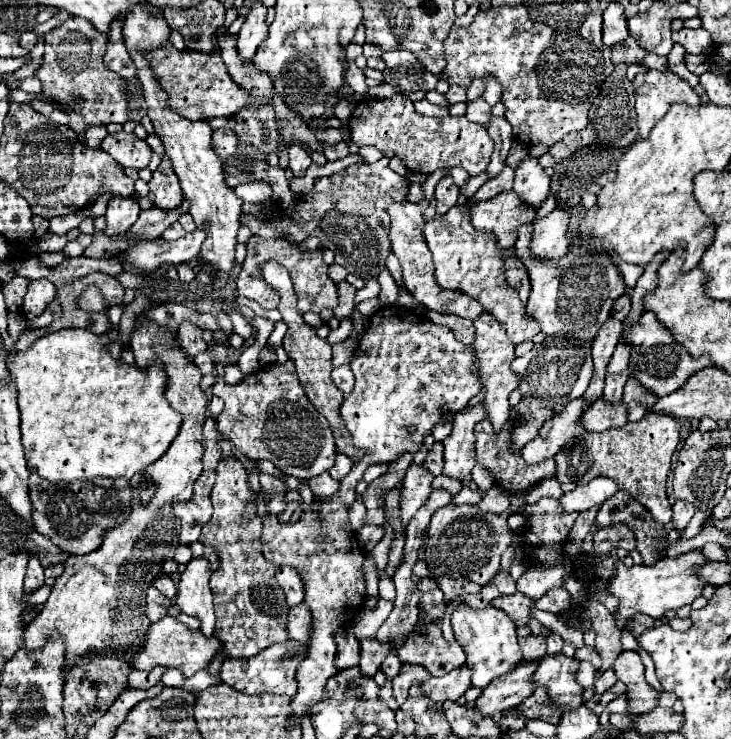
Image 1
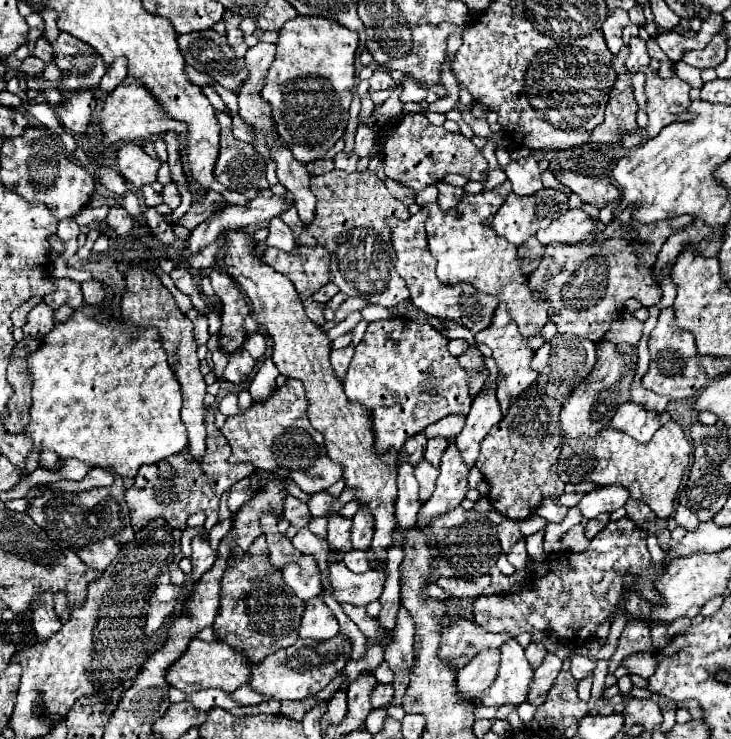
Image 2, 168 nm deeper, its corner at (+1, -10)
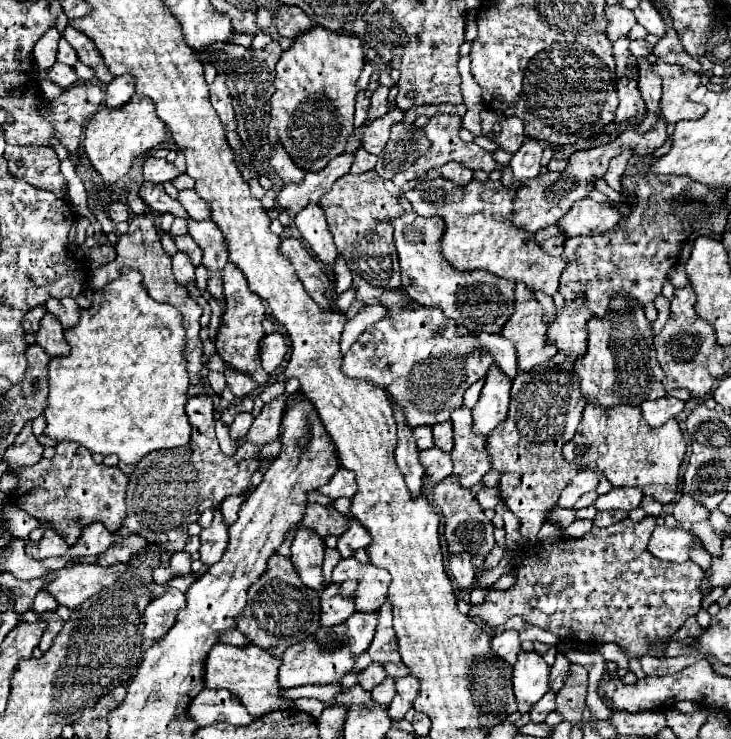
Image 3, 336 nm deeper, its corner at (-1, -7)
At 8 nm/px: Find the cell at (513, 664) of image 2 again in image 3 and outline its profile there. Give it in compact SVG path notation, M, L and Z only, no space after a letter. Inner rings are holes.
M520 652L512 666L512 688L522 712L528 712L548 690L548 664L536 652Z

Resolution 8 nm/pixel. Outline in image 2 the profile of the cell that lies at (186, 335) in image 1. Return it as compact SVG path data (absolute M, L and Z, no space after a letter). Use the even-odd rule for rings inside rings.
M194 307L186 315L188 315L188 319L194 321L194 337L196 337L198 345L206 345L208 337L210 337L210 333L208 333L208 317L202 311L194 309Z

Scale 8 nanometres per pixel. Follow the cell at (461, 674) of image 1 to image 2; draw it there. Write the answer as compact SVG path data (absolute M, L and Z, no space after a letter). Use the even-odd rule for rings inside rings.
M500 649L480 651L460 673L456 679L456 687L460 687L460 695L464 699L480 701L482 693L492 685L498 675L500 665Z

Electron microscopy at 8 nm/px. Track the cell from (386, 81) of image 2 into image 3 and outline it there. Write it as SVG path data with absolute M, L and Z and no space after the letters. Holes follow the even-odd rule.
M378 86L376 92L372 94L370 98L370 110L368 110L368 118L374 120L374 118L380 118L388 112L388 86Z

